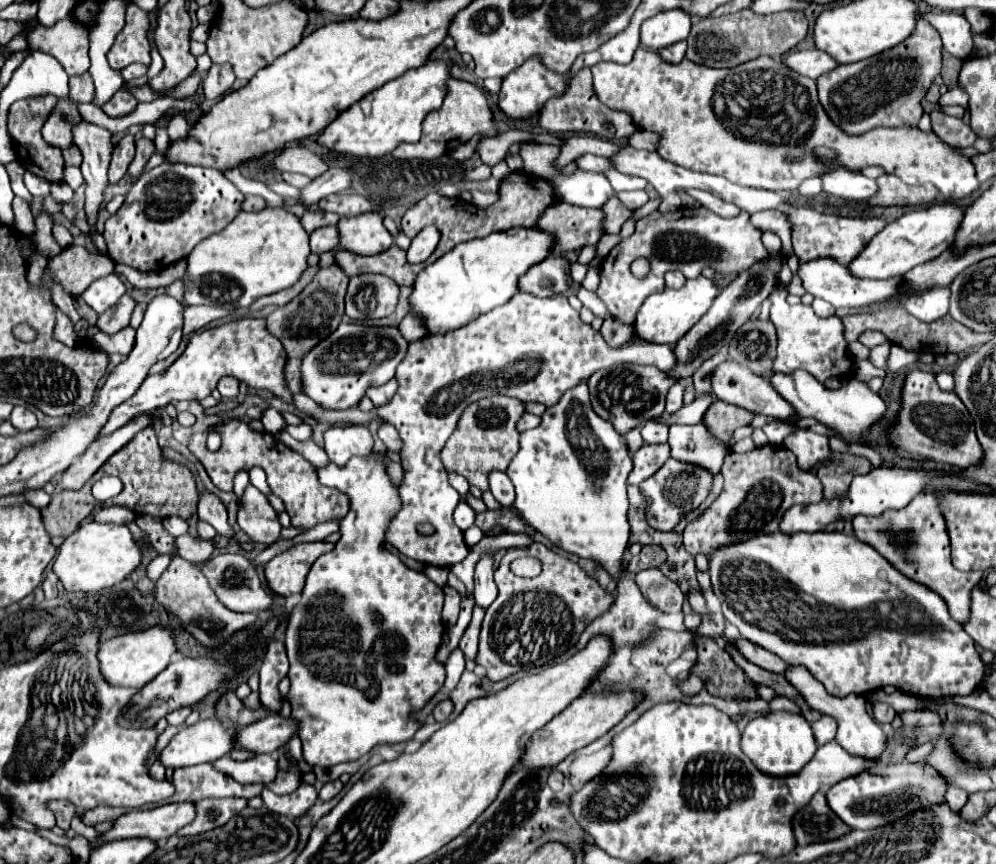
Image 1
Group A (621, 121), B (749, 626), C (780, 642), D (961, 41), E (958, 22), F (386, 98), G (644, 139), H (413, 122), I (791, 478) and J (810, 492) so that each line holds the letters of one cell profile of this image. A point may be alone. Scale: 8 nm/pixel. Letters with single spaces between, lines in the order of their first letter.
A
B C
D E
F H
G
I J

